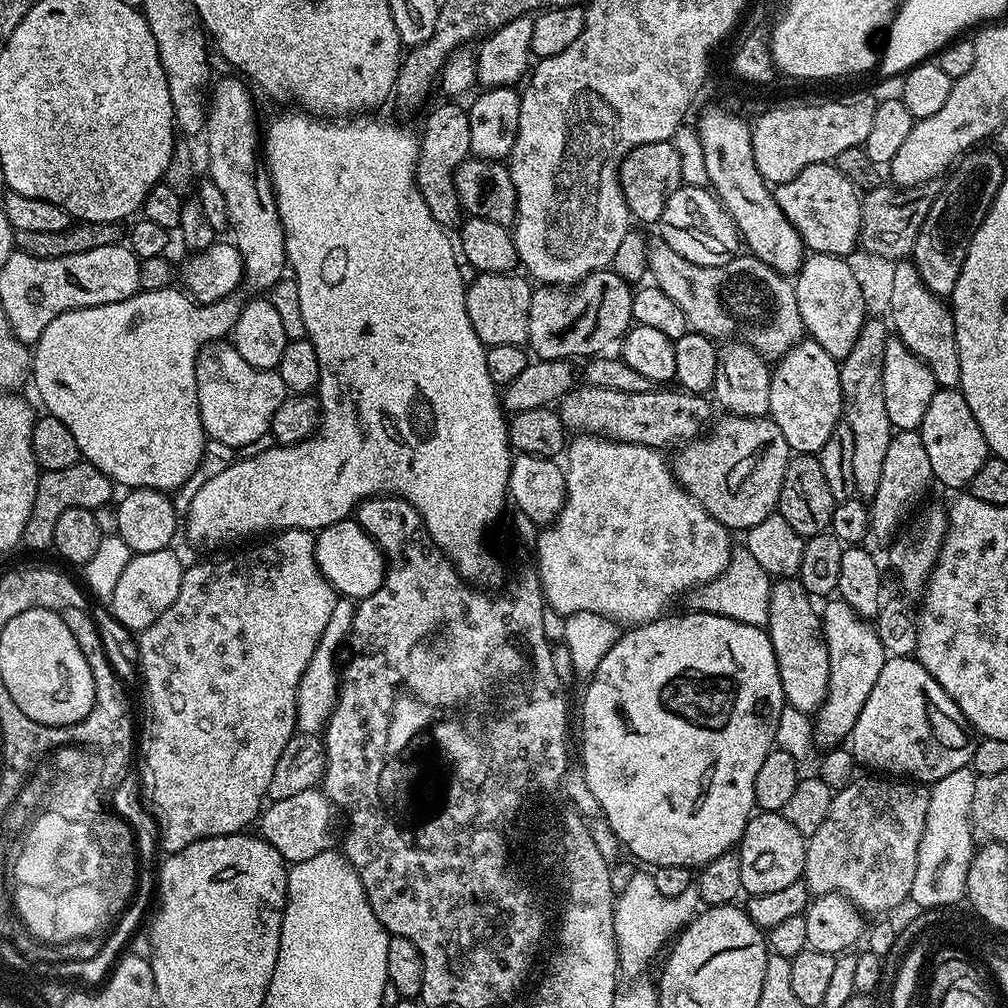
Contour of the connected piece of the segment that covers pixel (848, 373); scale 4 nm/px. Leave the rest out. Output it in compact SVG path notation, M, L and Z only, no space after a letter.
M865 319L858 342L854 342L854 350L839 361L844 399L842 420L850 426L850 434L854 434L854 486L856 496L860 498L871 498L878 490L886 452L894 435L890 417L886 415L886 397L882 395L882 354L886 354L888 339L890 328L885 321L883 324L880 320Z

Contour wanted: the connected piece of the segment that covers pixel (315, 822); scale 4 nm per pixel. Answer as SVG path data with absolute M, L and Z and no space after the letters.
M319 787L290 794L290 798L271 801L258 817L259 835L289 864L297 864L314 854L325 851L324 839L332 832L334 805Z

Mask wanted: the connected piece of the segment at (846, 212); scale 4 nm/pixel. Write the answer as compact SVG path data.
M835 163L811 164L806 166L790 182L775 185L774 195L778 206L790 218L800 232L805 249L809 253L830 254L851 257L851 252L860 244L860 223L862 222L861 193L838 170Z

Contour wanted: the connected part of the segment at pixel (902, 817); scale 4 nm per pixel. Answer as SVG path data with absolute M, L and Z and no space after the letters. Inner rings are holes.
M880 778L884 780L860 780L853 779L851 784L845 786L840 792L835 793L830 806L830 814L826 814L826 822L814 830L812 836L807 837L804 850L804 875L802 877L808 885L808 891L813 897L838 893L846 897L861 913L880 912L876 914L888 914L891 908L899 906L903 900L907 901L912 895L914 886L914 870L918 870L918 842L922 842L922 830L926 826L926 810L928 809L928 793L919 783L909 782L904 778Z

